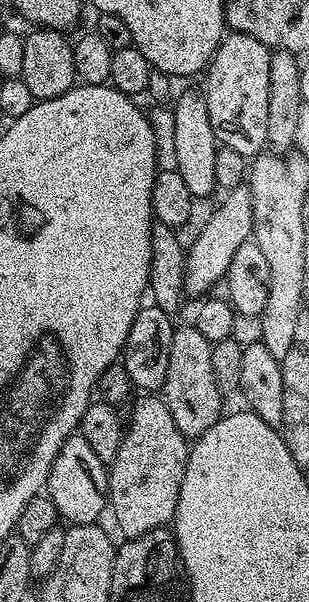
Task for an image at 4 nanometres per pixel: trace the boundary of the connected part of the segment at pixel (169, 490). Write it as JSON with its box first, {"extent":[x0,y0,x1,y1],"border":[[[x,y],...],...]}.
{"extent":[109,396,190,539],"border":[[[141,396],[141,399],[133,406],[133,411],[127,414],[127,425],[124,427],[124,434],[122,436],[122,442],[119,444],[118,452],[112,460],[109,466],[109,506],[111,507],[111,514],[113,510],[113,518],[117,521],[119,529],[125,533],[126,539],[138,538],[143,536],[147,532],[152,530],[160,530],[168,527],[172,523],[175,516],[175,510],[179,504],[179,490],[183,488],[183,476],[187,472],[187,460],[189,459],[189,447],[190,443],[187,441],[185,435],[179,432],[179,428],[175,424],[174,418],[171,417],[171,412],[167,408],[164,397],[161,396]]]}

